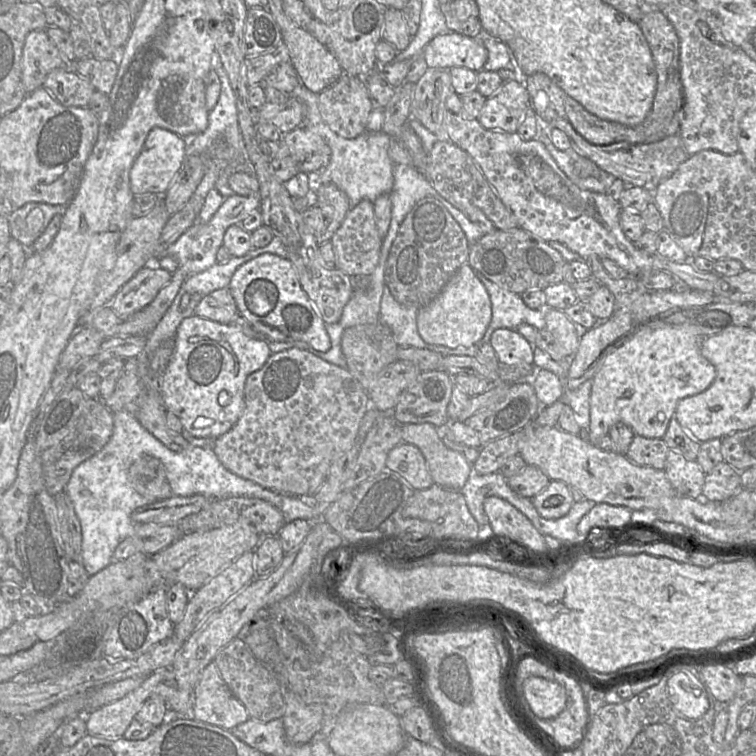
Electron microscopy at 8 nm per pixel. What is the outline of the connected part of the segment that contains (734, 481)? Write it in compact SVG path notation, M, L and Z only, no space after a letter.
M722 461L706 474L702 499L712 502L726 501L742 489L740 471Z

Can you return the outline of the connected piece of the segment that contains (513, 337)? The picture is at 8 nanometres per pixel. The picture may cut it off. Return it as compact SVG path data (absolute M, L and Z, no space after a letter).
M497 329L489 340L495 350L500 364L533 365L534 347L515 329Z

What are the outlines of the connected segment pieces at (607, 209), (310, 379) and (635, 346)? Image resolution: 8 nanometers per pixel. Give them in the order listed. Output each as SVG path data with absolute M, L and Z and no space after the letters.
M456 92L448 97L443 135L474 159L497 196L516 217L519 228L546 242L559 242L584 261L591 257L609 258L629 276L663 270L673 275L685 288L703 292L712 292L723 277L717 273L700 272L688 260L677 263L656 253L641 251L621 228L622 208L618 201L605 193L579 188L558 167L538 138L524 140L516 132L488 130L477 118L466 118L461 104L461 96Z
M298 348L272 354L260 370L251 373L245 382L244 400L245 408L242 416L228 432L214 440L213 451L220 462L234 474L280 494L297 497L311 497L319 490L327 478L332 461L338 455L350 450L355 444L361 421L371 408L367 384L360 382L348 369L329 363L310 352Z
M654 320L640 327L608 354L592 378L588 441L596 446L602 437L608 435L610 427L618 422L629 426L635 435L662 439L678 402L705 391L715 380L715 367L701 353L701 344L707 337L709 336L700 335L688 324L670 324L663 320Z

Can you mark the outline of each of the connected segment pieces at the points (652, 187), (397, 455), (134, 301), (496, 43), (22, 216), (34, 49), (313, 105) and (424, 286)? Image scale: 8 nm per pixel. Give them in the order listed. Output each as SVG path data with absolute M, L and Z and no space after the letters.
M567 118L557 119L550 125L551 128L561 130L569 137L571 148L580 156L591 160L607 173L624 181L626 185L634 185L648 191L655 191L662 181L669 178L691 156L686 152L678 135L670 135L647 144L617 142L610 145L594 145L585 140Z
M401 442L388 454L385 469L402 476L413 490L427 489L434 484L420 449L406 442Z
M153 257L113 297L109 305L118 315L128 316L146 308L170 281L172 273L159 267L157 259Z
M484 32L479 39L483 42L488 51L488 58L483 70L497 72L502 69L508 69L514 74L513 77L510 77L510 80L525 86L525 81L528 76L522 72L516 63L511 62L507 46L486 32Z
M30 202L16 208L8 217L11 238L19 241L29 249L35 240L44 232L51 219L63 215L65 205Z
M33 30L29 32L25 38L22 62L21 62L21 82L26 94L32 93L34 90L43 86L47 75L58 68L71 68L62 58L62 53L56 48L47 36L45 30Z
M299 84L290 94L300 100L305 108L306 114L302 124L319 134L329 145L331 157L328 165L313 175L315 183L333 183L341 189L348 197L351 206L362 200L373 202L383 194L390 194L393 183L394 163L388 156L388 148L392 137L383 131L365 132L355 138L343 138L335 133L323 121L319 108L319 93L312 92L303 84Z
M434 197L419 200L401 222L385 265L384 281L394 299L416 309L433 301L458 269L467 263L470 243L458 222L445 206Z

